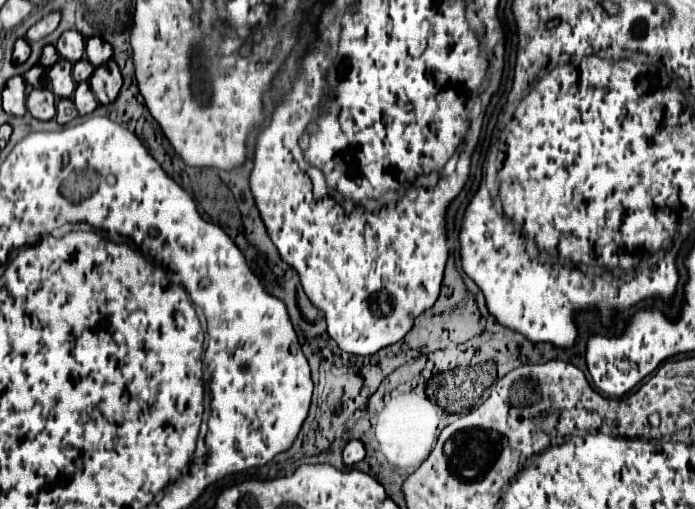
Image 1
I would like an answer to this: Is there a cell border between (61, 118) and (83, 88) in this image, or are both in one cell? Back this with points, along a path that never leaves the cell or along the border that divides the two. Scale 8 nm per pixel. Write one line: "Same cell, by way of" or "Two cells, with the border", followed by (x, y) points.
Two cells, with the border (71, 98), (74, 101), (76, 108), (78, 109), (79, 115)

